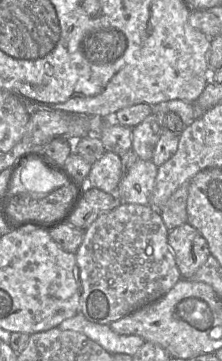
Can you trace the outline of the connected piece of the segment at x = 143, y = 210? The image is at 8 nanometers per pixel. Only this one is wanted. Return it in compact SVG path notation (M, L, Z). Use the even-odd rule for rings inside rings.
M121 203L101 214L85 231L75 253L82 283L80 312L100 325L109 325L147 306L182 279L168 245L169 230L150 205Z

